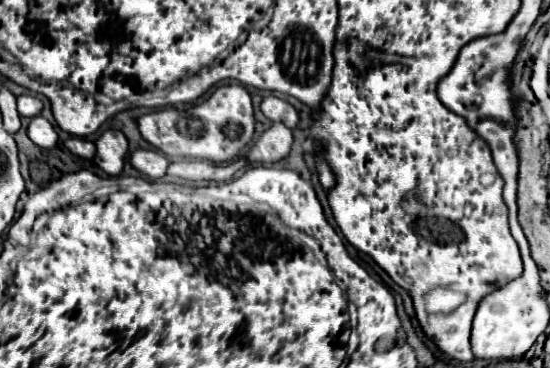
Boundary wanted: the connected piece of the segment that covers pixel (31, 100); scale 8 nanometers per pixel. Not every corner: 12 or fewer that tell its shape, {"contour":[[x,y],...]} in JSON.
{"contour":[[20,95],[18,113],[36,117],[42,111],[42,101],[32,95]]}

